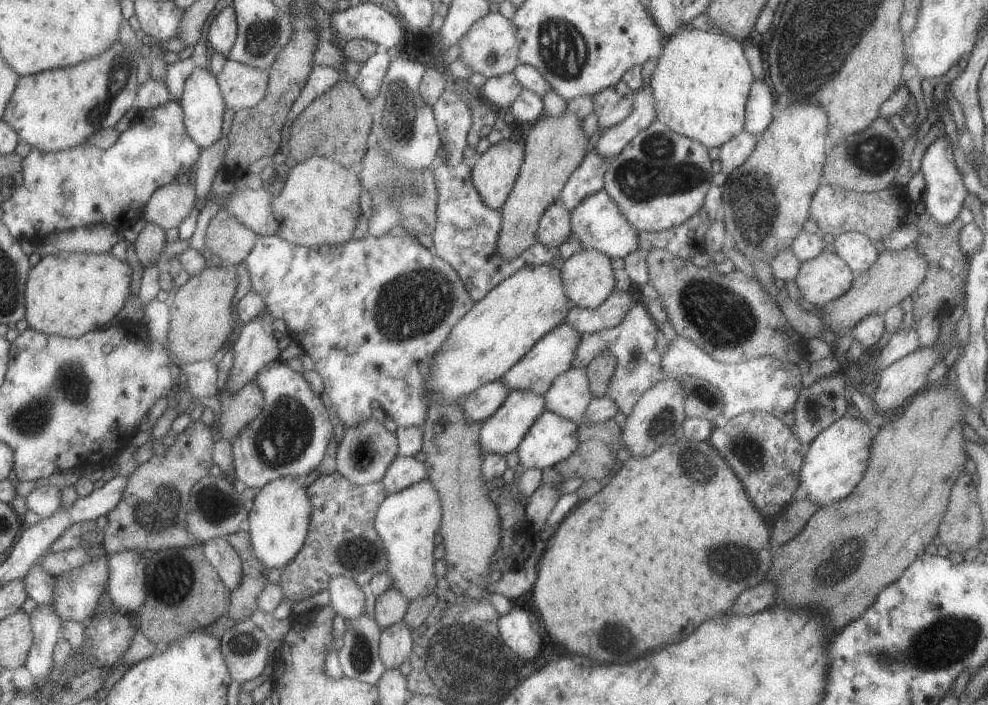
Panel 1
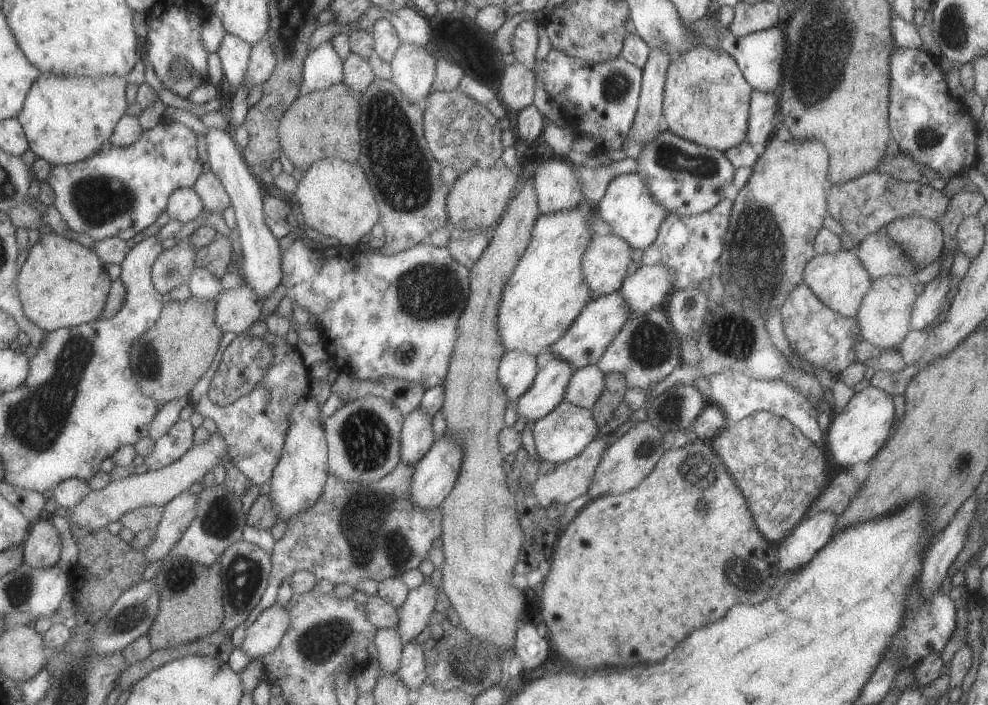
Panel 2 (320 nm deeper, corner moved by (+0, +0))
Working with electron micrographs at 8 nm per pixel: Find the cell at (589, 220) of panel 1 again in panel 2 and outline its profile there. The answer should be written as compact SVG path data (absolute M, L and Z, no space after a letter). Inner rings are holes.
M623 173L613 177L605 189L605 194L597 203L601 220L611 227L611 233L622 238L632 249L643 250L655 240L661 221L668 212L650 197L649 189L642 183L637 173Z

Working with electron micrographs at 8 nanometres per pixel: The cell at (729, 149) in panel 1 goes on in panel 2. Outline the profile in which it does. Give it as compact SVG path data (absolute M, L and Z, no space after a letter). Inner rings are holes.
M752 89L746 141L750 142L755 148L764 147L778 127L775 121L775 106L778 106L775 92L768 93L759 89Z

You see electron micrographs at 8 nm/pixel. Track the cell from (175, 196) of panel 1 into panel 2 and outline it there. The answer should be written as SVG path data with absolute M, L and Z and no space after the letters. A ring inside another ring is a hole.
M181 187L172 194L167 214L170 219L191 222L197 220L205 211L206 204L194 187Z

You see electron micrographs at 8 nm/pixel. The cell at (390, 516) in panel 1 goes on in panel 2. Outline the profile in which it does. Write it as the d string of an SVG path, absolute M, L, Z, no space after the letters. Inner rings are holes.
M447 432L429 447L429 450L414 465L410 486L410 500L418 509L433 509L442 504L442 500L455 486L456 478L462 463L462 446L454 441Z

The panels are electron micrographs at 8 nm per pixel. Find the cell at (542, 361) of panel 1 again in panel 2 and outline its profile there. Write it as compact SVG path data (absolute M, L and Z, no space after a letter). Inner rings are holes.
M619 291L601 295L597 299L589 301L581 309L566 333L548 349L550 353L554 354L554 357L562 358L563 361L567 361L569 365L576 369L587 365L596 365L609 343L629 318L629 312L630 308Z

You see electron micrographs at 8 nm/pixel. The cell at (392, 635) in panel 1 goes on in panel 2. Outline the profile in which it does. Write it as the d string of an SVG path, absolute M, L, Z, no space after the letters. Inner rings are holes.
M429 578L423 579L414 589L408 589L404 603L399 606L396 626L402 644L413 641L428 626L430 614L434 611L437 593L441 587L435 587Z

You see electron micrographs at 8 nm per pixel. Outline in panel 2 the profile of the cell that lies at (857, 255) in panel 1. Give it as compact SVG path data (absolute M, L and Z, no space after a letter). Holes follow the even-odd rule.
M875 232L861 238L855 253L870 278L904 275L912 281L913 274L921 270L886 233Z

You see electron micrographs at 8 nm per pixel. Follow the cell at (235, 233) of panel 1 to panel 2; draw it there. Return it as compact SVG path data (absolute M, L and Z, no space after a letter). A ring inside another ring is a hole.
M218 235L209 246L197 250L196 266L209 269L222 279L227 270L232 268L229 258L231 251L236 248L231 239Z

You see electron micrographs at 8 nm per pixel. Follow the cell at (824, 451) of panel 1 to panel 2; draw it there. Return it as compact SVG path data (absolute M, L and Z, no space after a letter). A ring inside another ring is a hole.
M875 383L870 384L863 390L855 393L841 412L829 423L825 431L824 449L829 450L831 460L837 466L851 469L863 469L870 463L877 451L885 444L891 424L893 424L893 400L891 395L876 387Z

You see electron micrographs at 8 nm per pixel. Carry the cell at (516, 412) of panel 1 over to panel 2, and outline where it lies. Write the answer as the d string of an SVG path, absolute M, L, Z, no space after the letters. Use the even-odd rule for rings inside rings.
M543 349L536 356L536 367L532 385L517 400L520 425L526 420L540 419L563 401L567 383L576 369L562 358L554 357L549 349Z

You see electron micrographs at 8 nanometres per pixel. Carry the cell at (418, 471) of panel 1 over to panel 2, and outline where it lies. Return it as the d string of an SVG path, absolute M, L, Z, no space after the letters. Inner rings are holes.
M415 407L402 420L400 430L400 460L413 465L433 443L431 415Z

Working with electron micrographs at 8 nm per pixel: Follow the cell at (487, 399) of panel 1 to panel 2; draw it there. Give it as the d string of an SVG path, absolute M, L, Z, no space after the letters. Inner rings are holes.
M520 350L505 351L497 376L507 402L517 400L531 385L537 372L536 357Z

